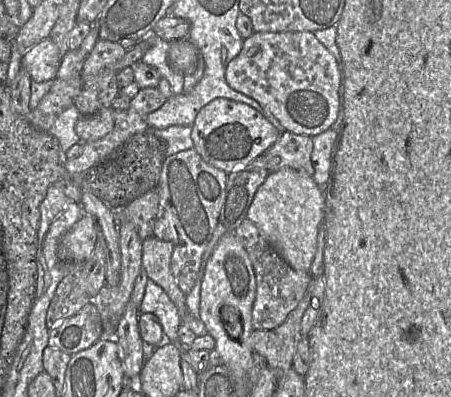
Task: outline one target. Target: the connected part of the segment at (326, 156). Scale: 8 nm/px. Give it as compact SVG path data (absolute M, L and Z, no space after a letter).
M330 128L313 138L312 164L314 181L320 185L329 185L333 169L333 153L339 137L338 130Z

